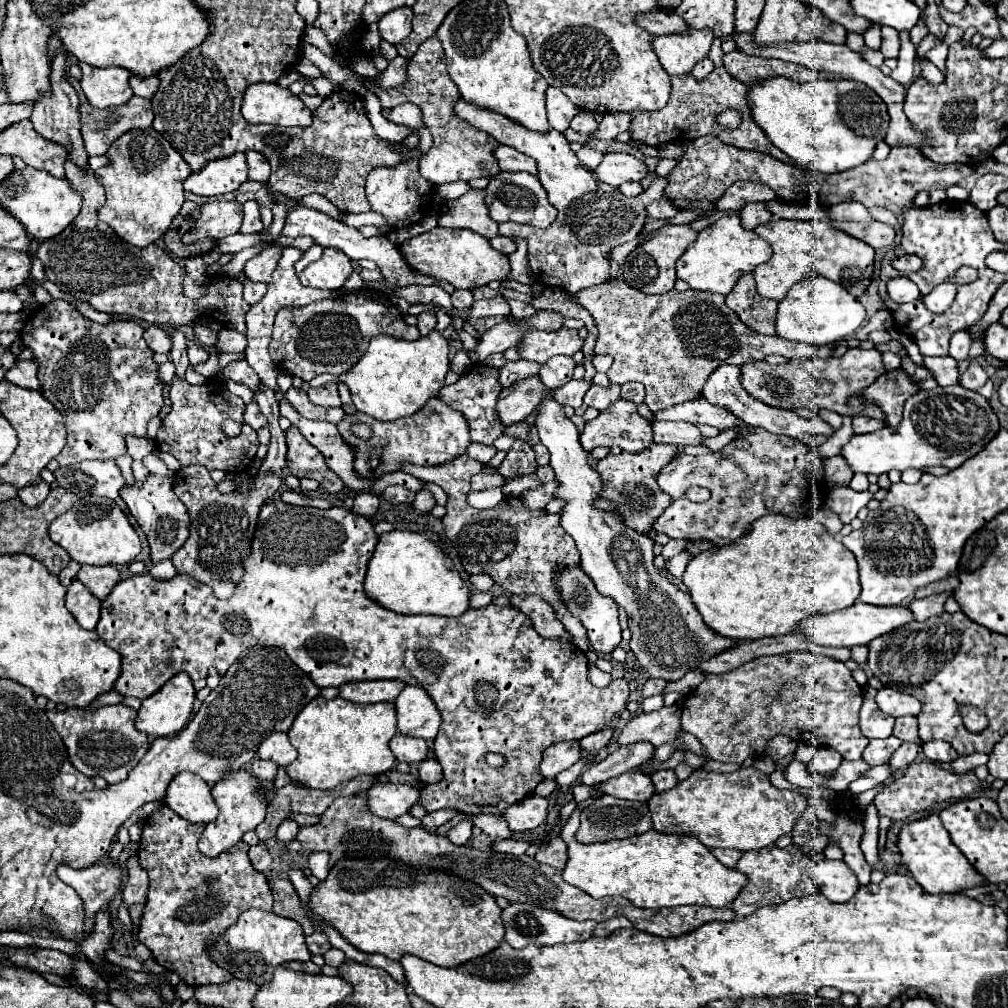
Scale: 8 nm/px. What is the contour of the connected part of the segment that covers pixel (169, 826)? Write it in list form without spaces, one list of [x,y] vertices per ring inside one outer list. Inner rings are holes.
[[[160,806],[146,818],[138,848],[140,866],[148,872],[150,880],[138,940],[152,952],[160,966],[176,972],[190,986],[224,984],[230,980],[230,972],[208,960],[204,944],[216,940],[218,934],[236,922],[240,912],[248,908],[272,910],[268,882],[248,860],[250,846],[240,840],[218,858],[208,858],[198,850],[202,830],[202,824],[182,820],[170,808]],[[206,878],[212,880],[212,886],[204,884]]]

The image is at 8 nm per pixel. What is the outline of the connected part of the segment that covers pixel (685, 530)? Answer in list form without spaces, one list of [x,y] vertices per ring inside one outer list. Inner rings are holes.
[[[744,422],[735,428],[740,430],[740,432],[738,432],[738,438],[734,438],[734,440],[732,440],[730,444],[726,444],[722,450],[718,450],[718,452],[708,452],[708,454],[702,454],[702,456],[678,454],[678,456],[672,458],[670,464],[666,464],[666,466],[662,468],[662,472],[658,474],[658,484],[660,484],[662,490],[666,490],[666,494],[670,494],[670,496],[674,498],[674,504],[656,520],[656,524],[654,524],[654,530],[656,530],[656,532],[666,534],[668,538],[708,540],[708,542],[712,542],[714,546],[726,546],[726,544],[732,544],[734,540],[738,540],[740,536],[744,536],[744,534],[752,528],[752,522],[758,520],[758,518],[762,518],[762,516],[766,516],[766,514],[782,514],[782,516],[788,516],[788,518],[800,518],[800,516],[812,516],[818,508],[822,508],[822,506],[826,504],[826,492],[828,492],[828,488],[826,488],[826,482],[824,482],[822,462],[820,462],[820,458],[816,456],[814,450],[806,448],[802,442],[798,442],[798,440],[794,440],[794,438],[790,438],[790,436],[776,436],[776,434],[770,434],[770,432],[764,430],[764,428],[754,428],[754,426],[750,426]],[[688,486],[702,486],[702,488],[708,488],[712,496],[710,496],[706,502],[702,502],[702,504],[694,504],[694,502],[690,502],[690,500],[684,498],[684,492],[688,490]]]

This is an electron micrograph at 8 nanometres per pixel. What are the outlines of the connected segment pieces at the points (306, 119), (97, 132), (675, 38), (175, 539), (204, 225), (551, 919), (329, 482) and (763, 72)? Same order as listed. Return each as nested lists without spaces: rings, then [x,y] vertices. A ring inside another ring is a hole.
[[[252,84],[244,92],[242,116],[250,124],[274,124],[274,126],[300,126],[312,124],[312,112],[294,96],[288,88],[278,84]]]
[[[68,78],[70,80],[70,84],[74,86],[74,90],[78,92],[78,96],[80,96],[80,104],[82,104],[82,138],[84,138],[84,148],[86,148],[86,152],[88,152],[88,156],[100,156],[100,154],[106,154],[106,150],[110,148],[110,144],[118,138],[118,136],[122,136],[124,132],[128,132],[128,130],[132,130],[132,128],[148,128],[150,124],[152,124],[152,120],[154,120],[154,112],[152,112],[152,108],[150,108],[150,100],[146,100],[146,98],[138,98],[138,96],[134,96],[128,104],[124,104],[124,106],[116,106],[116,108],[104,108],[104,110],[98,110],[98,108],[94,108],[92,104],[88,104],[88,100],[86,100],[86,96],[84,96],[84,92],[80,90],[80,82],[76,80],[76,78]]]
[[[690,28],[688,32],[680,32],[680,34],[654,36],[652,48],[662,68],[670,76],[682,76],[692,72],[694,64],[708,56],[712,40],[714,40],[714,34],[708,28],[702,28],[702,30]]]
[[[148,474],[142,484],[138,484],[138,482],[124,484],[120,488],[120,498],[126,502],[130,514],[136,518],[138,526],[146,534],[150,550],[152,550],[152,562],[160,562],[160,560],[170,558],[186,542],[188,510],[178,500],[178,496],[174,494],[172,478],[158,476],[158,474]]]
[[[216,200],[200,208],[200,218],[194,226],[182,236],[184,244],[194,244],[202,238],[226,238],[236,234],[242,224],[242,204],[232,200]]]
[[[508,904],[502,914],[502,924],[504,924],[504,940],[512,946],[512,948],[524,948],[528,944],[566,944],[566,942],[578,942],[578,940],[588,940],[592,936],[592,930],[596,926],[594,920],[586,920],[586,922],[578,922],[578,920],[570,920],[566,916],[562,916],[560,912],[552,912],[548,908],[540,908],[540,906],[532,906],[532,904]]]
[[[292,426],[286,432],[288,468],[296,478],[314,478],[324,490],[338,494],[344,490],[342,480],[326,466],[324,456]]]
[[[734,50],[730,54],[724,54],[724,68],[730,76],[736,80],[742,80],[744,84],[752,84],[770,76],[784,76],[798,82],[812,82],[818,78],[818,72],[804,68],[800,64],[782,62],[774,58],[760,58],[760,56],[746,56],[740,50]]]

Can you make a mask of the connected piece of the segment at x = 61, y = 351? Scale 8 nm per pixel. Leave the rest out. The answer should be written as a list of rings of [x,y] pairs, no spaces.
[[[54,300],[54,302],[46,304],[46,306],[40,306],[40,308],[28,318],[28,322],[24,324],[24,328],[22,328],[22,332],[20,332],[20,338],[22,338],[24,346],[34,352],[34,362],[38,364],[40,374],[42,374],[44,362],[48,360],[48,378],[46,378],[46,380],[40,380],[40,384],[42,384],[42,394],[44,394],[44,396],[54,404],[54,408],[64,416],[64,422],[66,422],[66,428],[68,428],[66,446],[64,446],[64,450],[56,456],[56,460],[58,460],[60,466],[72,466],[72,464],[78,464],[78,462],[82,462],[82,460],[108,460],[108,458],[118,458],[118,456],[126,454],[126,440],[124,440],[126,434],[146,436],[146,424],[148,424],[148,420],[150,420],[152,416],[156,416],[156,414],[160,412],[160,408],[164,406],[164,398],[162,398],[164,386],[162,386],[162,382],[158,380],[158,366],[156,366],[156,362],[152,360],[152,350],[146,346],[142,334],[144,334],[144,328],[142,328],[138,322],[134,322],[134,320],[112,320],[110,324],[102,326],[102,324],[96,324],[96,322],[84,318],[72,304],[68,304],[68,302],[64,302],[64,300]]]

